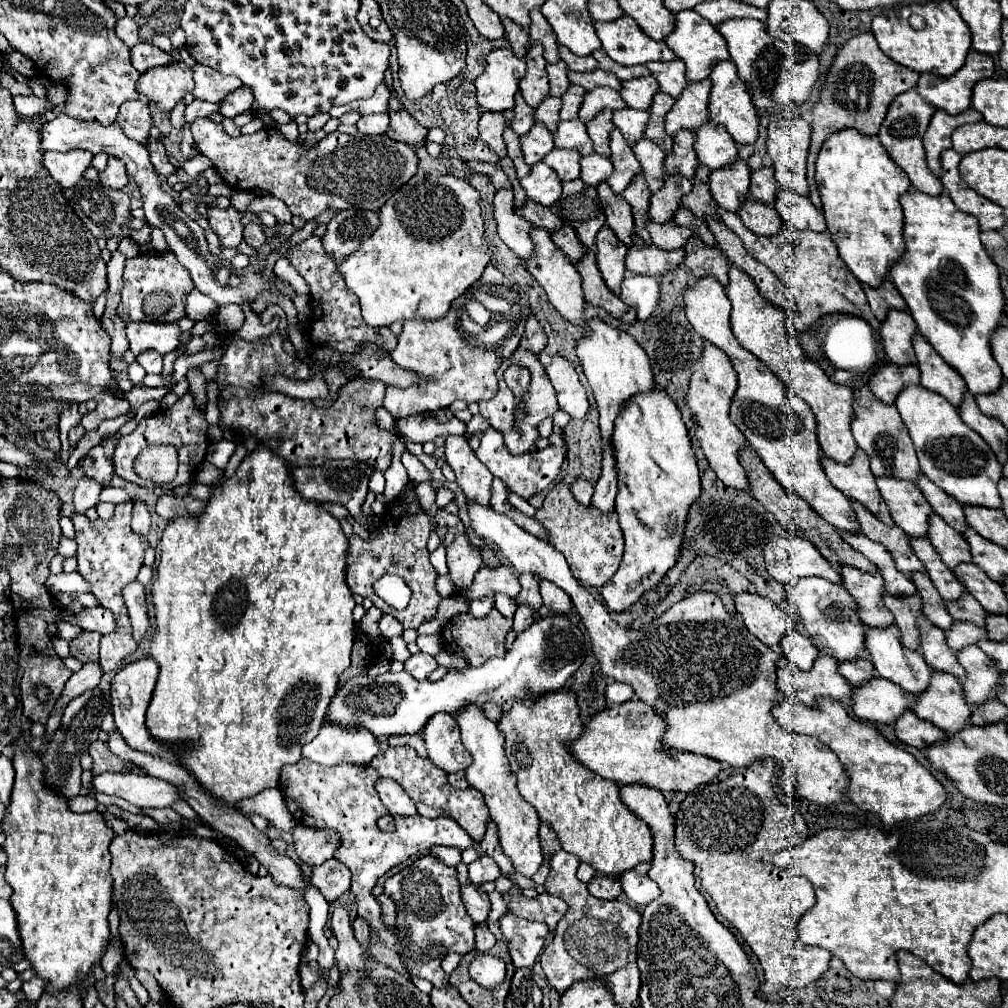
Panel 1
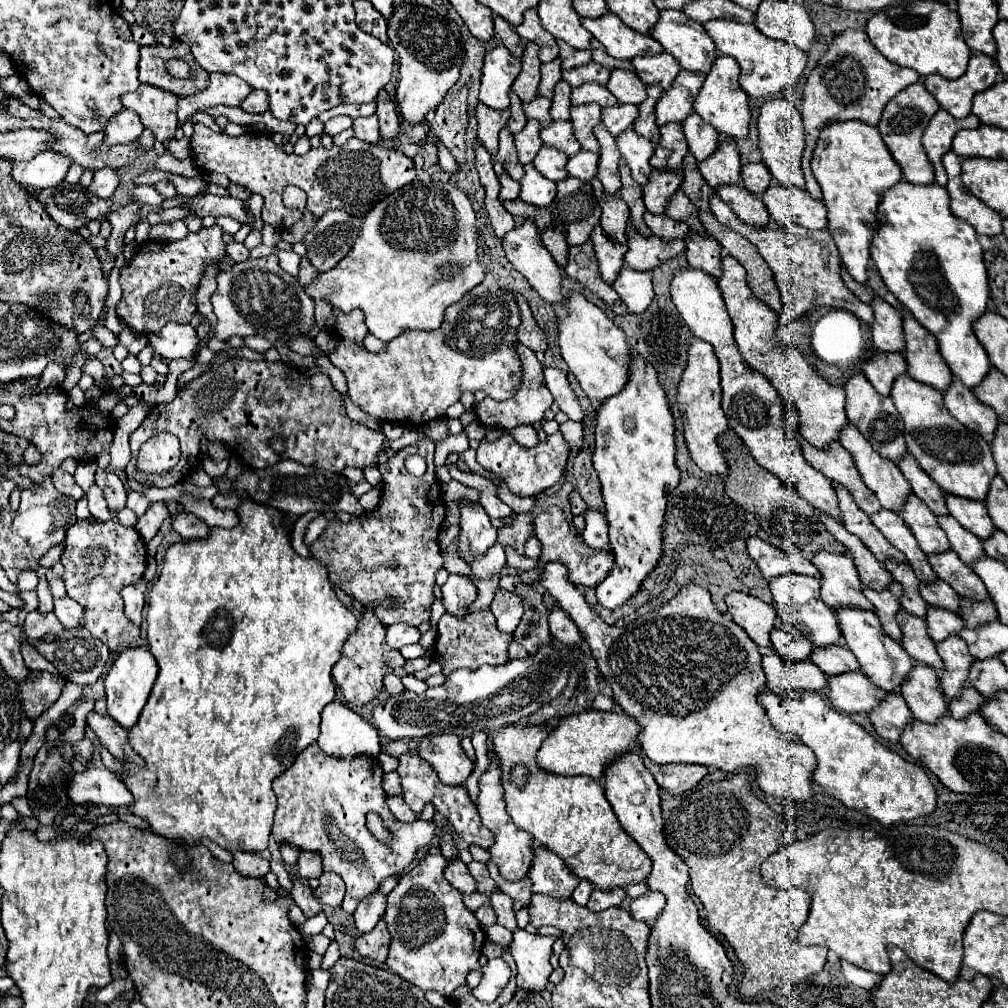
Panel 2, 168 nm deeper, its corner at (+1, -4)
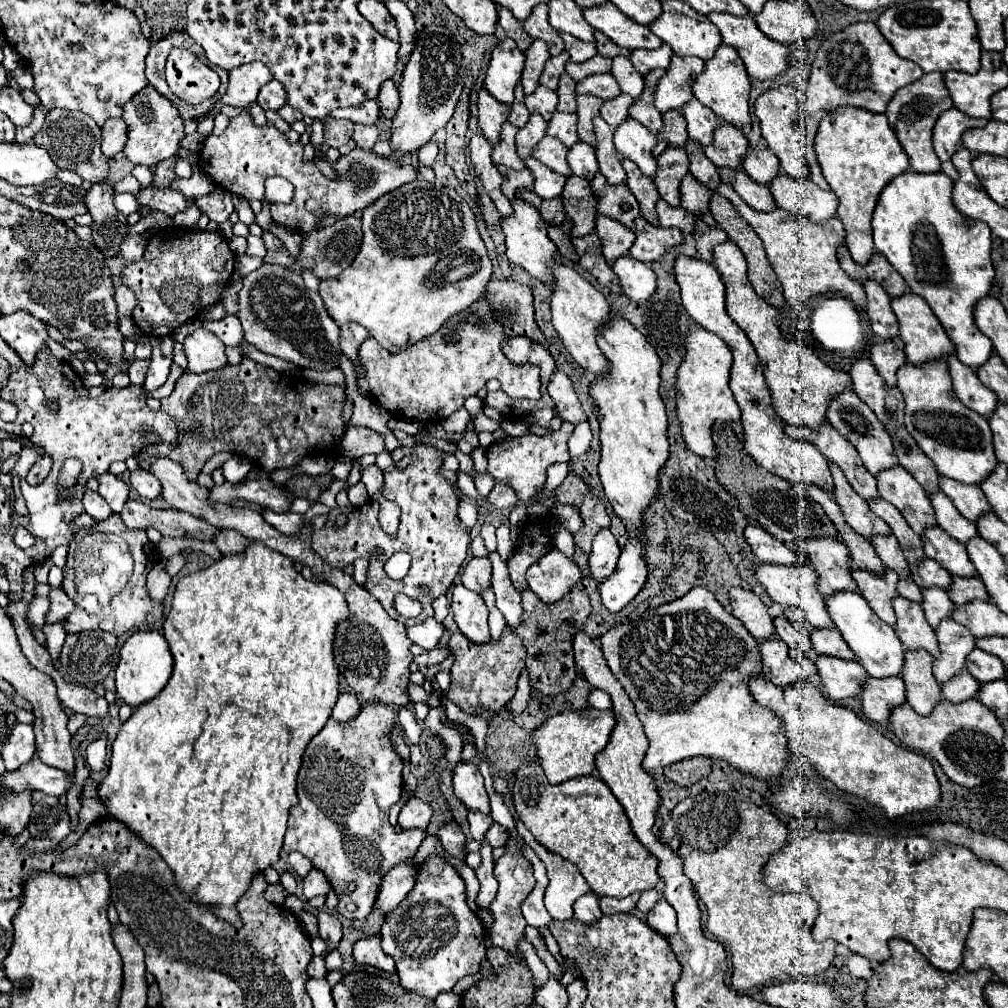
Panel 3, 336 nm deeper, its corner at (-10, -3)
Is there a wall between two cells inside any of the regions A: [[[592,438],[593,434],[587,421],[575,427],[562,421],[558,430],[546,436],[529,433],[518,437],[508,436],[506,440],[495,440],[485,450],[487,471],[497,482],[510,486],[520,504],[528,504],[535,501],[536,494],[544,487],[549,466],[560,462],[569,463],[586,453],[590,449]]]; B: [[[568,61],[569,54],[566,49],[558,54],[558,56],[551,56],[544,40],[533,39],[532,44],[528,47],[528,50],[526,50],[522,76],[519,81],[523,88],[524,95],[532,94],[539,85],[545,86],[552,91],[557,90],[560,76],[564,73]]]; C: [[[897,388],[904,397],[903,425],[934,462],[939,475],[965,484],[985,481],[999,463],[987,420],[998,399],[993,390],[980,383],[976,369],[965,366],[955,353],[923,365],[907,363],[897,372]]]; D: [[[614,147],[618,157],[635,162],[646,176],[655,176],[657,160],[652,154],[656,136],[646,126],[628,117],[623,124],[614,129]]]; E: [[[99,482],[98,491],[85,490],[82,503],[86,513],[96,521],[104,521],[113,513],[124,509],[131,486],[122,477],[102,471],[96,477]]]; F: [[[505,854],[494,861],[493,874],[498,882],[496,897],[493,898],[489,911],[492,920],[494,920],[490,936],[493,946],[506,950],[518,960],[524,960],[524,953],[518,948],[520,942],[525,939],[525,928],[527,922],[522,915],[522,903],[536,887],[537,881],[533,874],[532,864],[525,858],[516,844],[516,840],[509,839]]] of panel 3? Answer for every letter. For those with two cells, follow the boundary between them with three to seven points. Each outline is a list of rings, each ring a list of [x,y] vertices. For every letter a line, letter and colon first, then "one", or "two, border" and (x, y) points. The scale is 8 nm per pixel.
A: two, border (575, 427), (566, 442), (571, 459)
B: two, border (551, 56), (545, 62), (539, 75), (538, 81), (540, 84)
C: two, border (946, 359), (955, 395), (966, 406), (986, 417)
D: one
E: two, border (97, 491), (105, 502), (113, 512)
F: one

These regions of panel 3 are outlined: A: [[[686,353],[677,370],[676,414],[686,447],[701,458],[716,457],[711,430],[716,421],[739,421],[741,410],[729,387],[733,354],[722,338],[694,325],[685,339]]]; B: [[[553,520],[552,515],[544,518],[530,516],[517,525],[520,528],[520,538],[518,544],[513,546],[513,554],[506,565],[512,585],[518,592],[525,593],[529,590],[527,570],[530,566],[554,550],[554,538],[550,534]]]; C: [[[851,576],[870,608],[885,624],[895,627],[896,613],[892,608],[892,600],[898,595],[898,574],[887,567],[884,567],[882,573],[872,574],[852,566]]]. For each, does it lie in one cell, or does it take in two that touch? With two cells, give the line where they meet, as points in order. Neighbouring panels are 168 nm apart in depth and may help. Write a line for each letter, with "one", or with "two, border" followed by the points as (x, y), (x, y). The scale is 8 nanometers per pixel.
A: one
B: one
C: one

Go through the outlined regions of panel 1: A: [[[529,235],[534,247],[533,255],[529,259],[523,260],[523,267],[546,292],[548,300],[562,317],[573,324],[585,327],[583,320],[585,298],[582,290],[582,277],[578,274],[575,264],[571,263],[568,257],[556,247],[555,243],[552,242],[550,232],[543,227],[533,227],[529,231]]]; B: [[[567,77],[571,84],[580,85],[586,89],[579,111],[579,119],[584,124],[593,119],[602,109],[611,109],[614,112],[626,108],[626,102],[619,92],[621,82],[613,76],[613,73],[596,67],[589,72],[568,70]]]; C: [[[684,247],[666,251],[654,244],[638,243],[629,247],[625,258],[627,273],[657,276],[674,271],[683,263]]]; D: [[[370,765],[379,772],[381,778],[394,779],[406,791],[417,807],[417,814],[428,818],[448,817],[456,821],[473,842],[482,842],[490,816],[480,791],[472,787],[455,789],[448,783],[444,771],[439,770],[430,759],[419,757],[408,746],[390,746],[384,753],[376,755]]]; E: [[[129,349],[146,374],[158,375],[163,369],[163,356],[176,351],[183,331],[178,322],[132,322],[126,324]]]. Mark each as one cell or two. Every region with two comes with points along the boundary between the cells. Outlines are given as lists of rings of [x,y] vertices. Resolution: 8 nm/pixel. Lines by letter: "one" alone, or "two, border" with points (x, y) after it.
A: one
B: two, border (586, 91), (603, 85), (610, 86), (618, 91)
C: one
D: one
E: two, border (163, 355), (155, 349), (145, 349), (136, 356)

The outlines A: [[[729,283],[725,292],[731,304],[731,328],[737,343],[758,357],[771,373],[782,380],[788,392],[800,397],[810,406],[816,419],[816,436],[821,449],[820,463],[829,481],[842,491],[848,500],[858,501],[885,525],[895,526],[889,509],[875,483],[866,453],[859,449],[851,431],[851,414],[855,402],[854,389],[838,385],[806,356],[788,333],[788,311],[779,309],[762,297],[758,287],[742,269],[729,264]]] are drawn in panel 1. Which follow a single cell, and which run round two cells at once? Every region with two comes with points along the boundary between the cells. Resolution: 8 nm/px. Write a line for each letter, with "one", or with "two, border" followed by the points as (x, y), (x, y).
A: two, border (858, 448), (847, 462), (838, 461), (829, 458), (823, 453), (821, 454)

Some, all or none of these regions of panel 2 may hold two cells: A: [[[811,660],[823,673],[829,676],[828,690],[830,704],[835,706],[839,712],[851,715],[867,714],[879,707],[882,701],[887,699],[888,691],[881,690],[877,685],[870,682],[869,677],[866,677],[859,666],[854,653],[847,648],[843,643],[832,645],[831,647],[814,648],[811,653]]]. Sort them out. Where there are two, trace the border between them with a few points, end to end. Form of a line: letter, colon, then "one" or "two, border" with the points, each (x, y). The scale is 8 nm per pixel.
A: two, border (859, 671), (849, 670), (829, 677)

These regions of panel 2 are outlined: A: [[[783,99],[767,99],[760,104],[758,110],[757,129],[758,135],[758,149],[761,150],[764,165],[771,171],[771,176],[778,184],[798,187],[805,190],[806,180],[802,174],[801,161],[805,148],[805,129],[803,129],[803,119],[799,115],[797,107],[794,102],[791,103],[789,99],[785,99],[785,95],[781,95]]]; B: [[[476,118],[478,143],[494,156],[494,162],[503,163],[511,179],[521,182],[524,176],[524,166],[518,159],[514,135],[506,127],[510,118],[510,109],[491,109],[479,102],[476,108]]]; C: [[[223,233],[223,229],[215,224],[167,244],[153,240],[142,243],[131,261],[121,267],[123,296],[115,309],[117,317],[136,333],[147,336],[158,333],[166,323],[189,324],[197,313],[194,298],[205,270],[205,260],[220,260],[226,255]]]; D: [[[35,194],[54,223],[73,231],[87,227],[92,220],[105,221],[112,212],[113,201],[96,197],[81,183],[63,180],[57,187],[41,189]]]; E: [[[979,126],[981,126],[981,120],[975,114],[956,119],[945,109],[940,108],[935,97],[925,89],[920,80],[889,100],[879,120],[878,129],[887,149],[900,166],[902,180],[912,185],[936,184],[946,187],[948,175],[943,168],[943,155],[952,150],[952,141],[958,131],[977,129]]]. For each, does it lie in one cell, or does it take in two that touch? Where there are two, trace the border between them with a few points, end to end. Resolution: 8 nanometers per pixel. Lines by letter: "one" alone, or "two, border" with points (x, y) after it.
A: one
B: two, border (505, 127), (497, 135), (498, 146), (494, 155)
C: one
D: one
E: two, border (940, 108), (926, 124), (921, 137), (921, 144), (932, 166), (936, 183)

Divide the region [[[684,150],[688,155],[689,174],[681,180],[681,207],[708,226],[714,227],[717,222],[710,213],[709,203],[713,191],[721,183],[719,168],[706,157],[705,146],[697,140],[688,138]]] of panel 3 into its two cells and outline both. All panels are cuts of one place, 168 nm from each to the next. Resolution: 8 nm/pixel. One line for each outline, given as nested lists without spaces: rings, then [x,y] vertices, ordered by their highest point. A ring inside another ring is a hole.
[[[688,138],[684,150],[688,155],[689,174],[708,187],[709,191],[716,191],[721,183],[719,168],[706,157],[705,146],[700,145],[700,142],[693,138]]]
[[[686,174],[681,180],[681,207],[687,212],[691,212],[697,219],[703,220],[708,226],[717,225],[712,213],[710,213],[709,203],[713,191],[698,182],[692,174]]]

